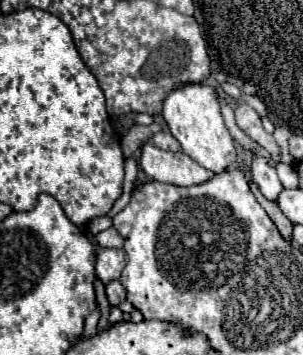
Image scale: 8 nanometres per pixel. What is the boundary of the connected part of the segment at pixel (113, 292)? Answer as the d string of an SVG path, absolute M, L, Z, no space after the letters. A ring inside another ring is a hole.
M114 279L114 281L110 281L110 283L106 285L106 295L108 295L110 305L118 305L120 301L126 299L126 289L122 287L122 283L120 283L118 279Z

